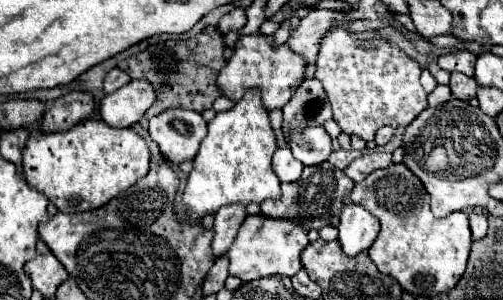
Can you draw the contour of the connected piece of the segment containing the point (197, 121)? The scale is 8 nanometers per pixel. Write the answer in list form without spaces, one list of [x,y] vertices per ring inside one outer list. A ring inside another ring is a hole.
[[[169,109],[149,119],[149,133],[163,157],[173,165],[179,165],[197,155],[199,145],[207,135],[207,123],[195,111]]]

